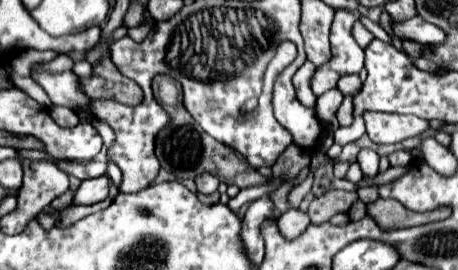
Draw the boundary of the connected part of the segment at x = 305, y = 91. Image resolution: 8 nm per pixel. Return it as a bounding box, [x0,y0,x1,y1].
[293,60,317,108]

